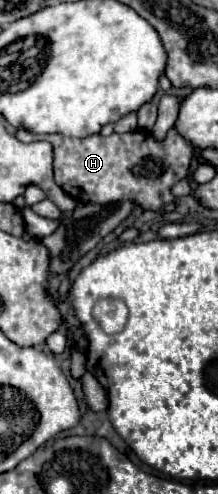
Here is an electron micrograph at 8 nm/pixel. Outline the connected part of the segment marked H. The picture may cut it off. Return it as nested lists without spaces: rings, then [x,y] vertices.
[[[17,130],[17,140],[33,142],[33,140],[47,140],[53,146],[53,176],[55,182],[77,202],[93,202],[93,204],[107,204],[117,200],[135,200],[145,210],[175,210],[175,196],[171,194],[171,186],[189,174],[189,164],[193,160],[191,144],[181,138],[175,130],[167,134],[163,142],[157,142],[149,132],[129,132],[129,134],[111,134],[101,136],[93,134],[87,138],[71,138],[63,134],[31,134],[27,130]]]

